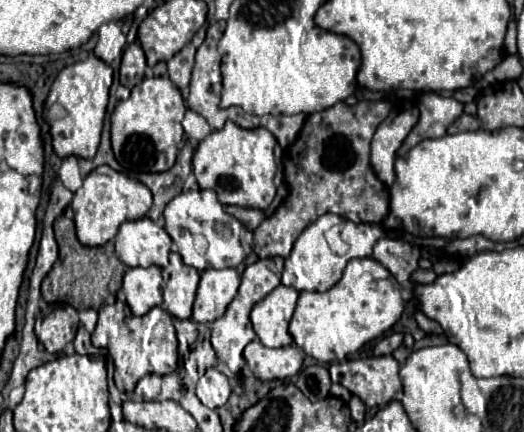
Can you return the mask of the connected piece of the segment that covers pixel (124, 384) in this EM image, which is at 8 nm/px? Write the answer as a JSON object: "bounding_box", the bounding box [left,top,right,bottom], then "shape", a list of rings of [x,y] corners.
{"bounding_box":[91,302,177,392],"shape":[[[115,302],[99,310],[99,322],[91,334],[93,346],[107,348],[115,362],[114,382],[122,392],[133,392],[135,384],[147,374],[169,374],[177,368],[177,336],[171,314],[163,308],[153,308],[145,316],[129,316],[131,310],[125,302]]]}

